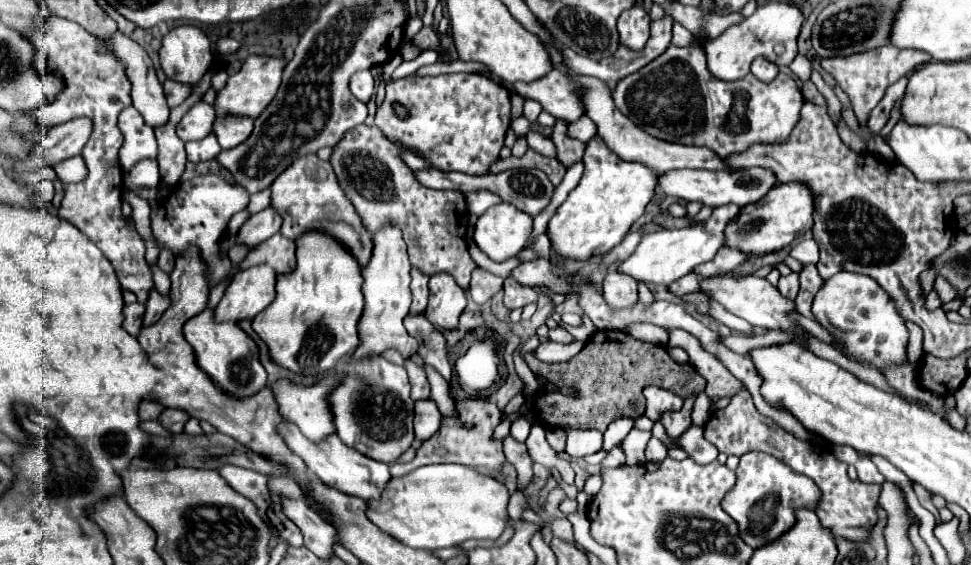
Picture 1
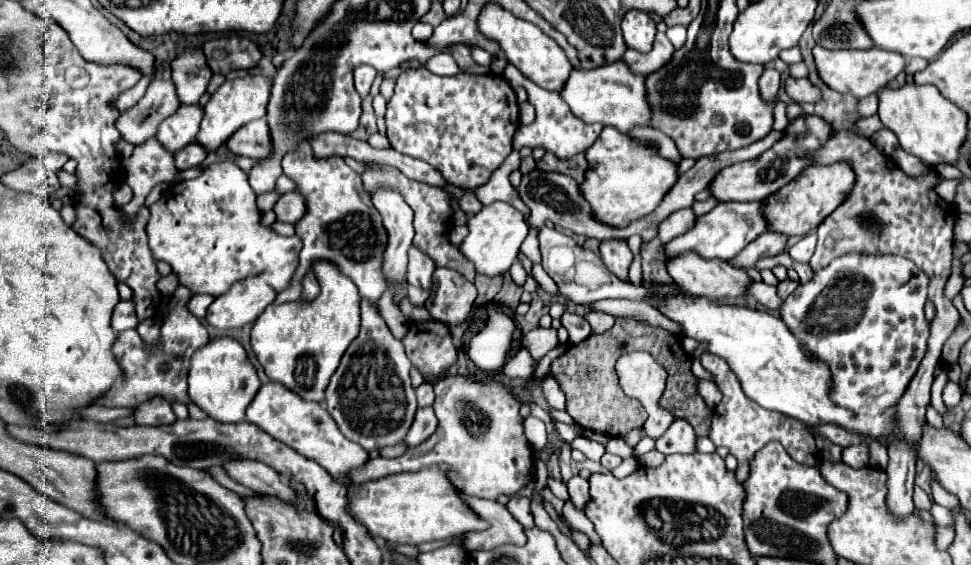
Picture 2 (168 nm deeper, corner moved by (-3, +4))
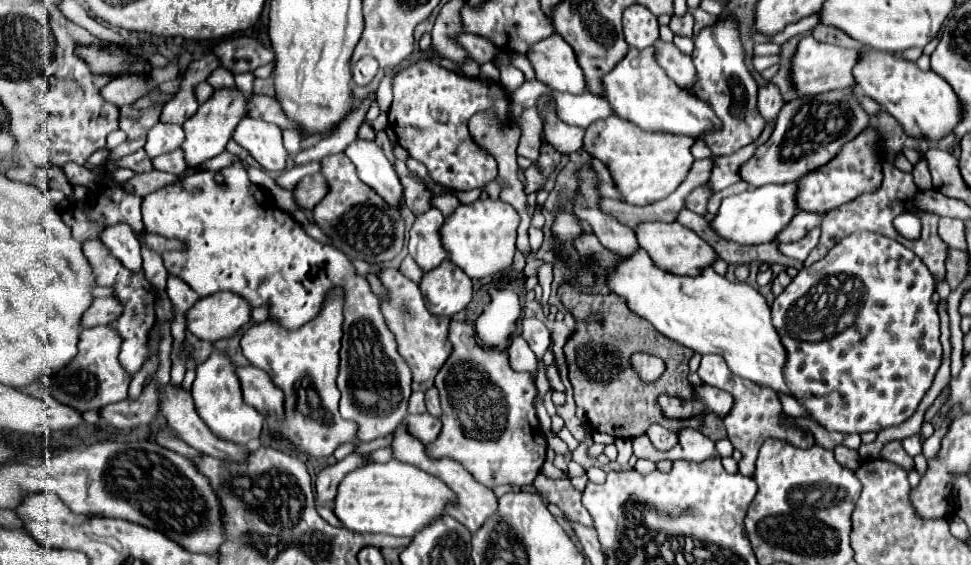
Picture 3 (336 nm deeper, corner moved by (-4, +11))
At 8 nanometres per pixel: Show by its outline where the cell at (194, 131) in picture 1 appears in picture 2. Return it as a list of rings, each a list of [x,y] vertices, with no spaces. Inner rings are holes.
[[[185,105],[179,107],[179,111],[171,117],[167,117],[157,131],[157,139],[159,143],[163,143],[163,147],[167,147],[167,151],[175,153],[179,149],[183,149],[187,143],[193,143],[197,133],[199,133],[199,123],[203,117],[203,109],[199,105]]]

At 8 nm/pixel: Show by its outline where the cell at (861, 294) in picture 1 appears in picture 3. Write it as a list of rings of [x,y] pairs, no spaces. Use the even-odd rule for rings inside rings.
[[[854,232],[846,236],[840,244],[836,244],[820,262],[812,266],[804,266],[798,276],[786,286],[786,290],[774,300],[772,304],[772,322],[774,328],[780,332],[784,348],[788,348],[788,364],[784,368],[784,378],[788,380],[788,386],[798,394],[798,402],[806,408],[808,414],[816,418],[816,422],[824,428],[836,430],[836,432],[880,432],[882,428],[888,426],[898,426],[906,418],[910,418],[930,388],[934,374],[940,366],[940,356],[942,356],[942,346],[940,346],[940,318],[936,304],[932,302],[934,294],[934,280],[932,274],[928,272],[926,264],[908,248],[904,248],[900,242],[890,240],[882,234],[874,232]]]

